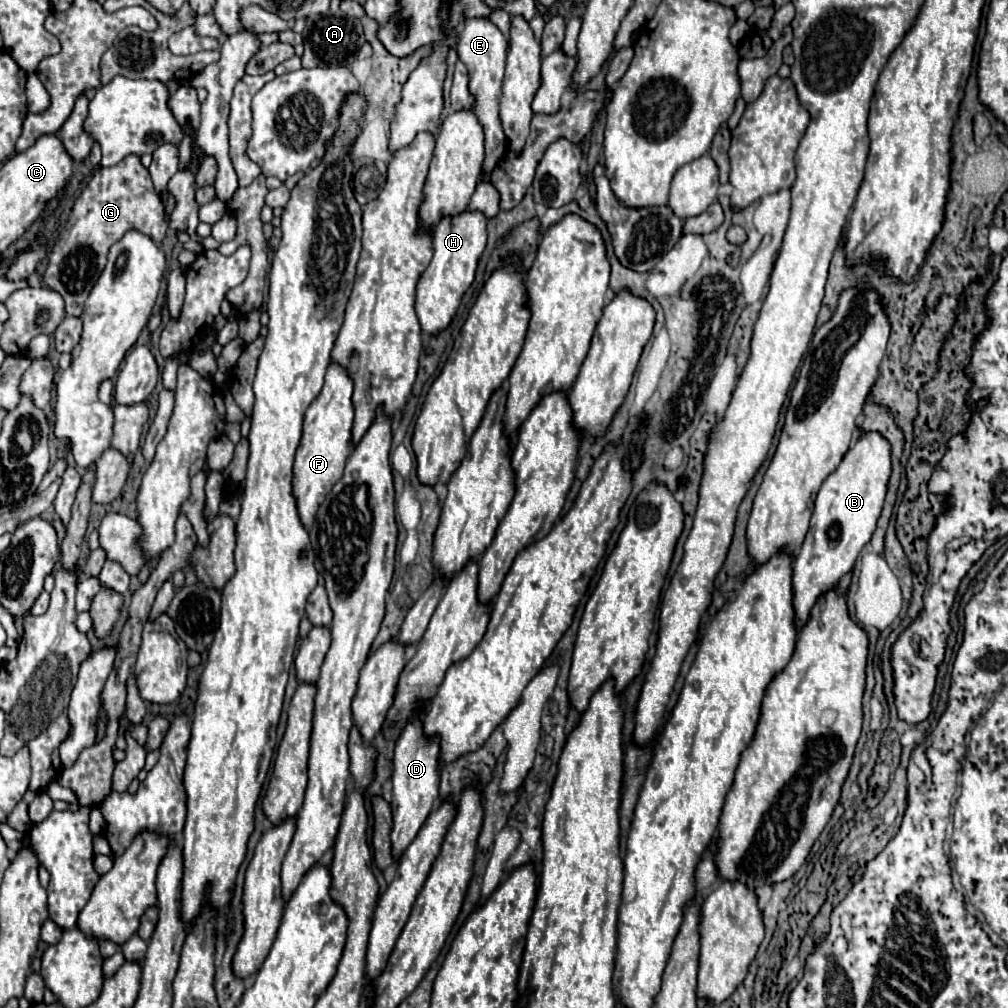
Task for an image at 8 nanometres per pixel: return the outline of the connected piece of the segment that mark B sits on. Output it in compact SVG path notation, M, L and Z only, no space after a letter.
M867 432L853 442L839 468L823 482L815 500L809 532L793 562L793 610L797 630L809 620L817 598L839 584L853 568L863 546L871 540L891 476L889 450L891 448L881 434Z

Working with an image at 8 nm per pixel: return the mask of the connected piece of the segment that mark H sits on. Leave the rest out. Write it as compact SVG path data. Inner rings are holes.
M463 212L451 218L447 216L433 230L433 260L417 284L417 300L415 300L415 310L423 332L437 336L451 324L455 312L459 310L463 294L475 280L475 270L485 250L485 244L487 244L487 218L481 212Z

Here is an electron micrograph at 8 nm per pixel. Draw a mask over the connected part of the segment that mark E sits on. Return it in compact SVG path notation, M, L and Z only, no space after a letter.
M471 18L459 32L457 54L459 60L469 70L469 92L473 96L469 110L479 118L479 124L483 126L485 132L485 162L483 162L481 178L487 178L507 152L507 138L503 134L499 120L499 96L501 96L501 82L503 82L503 70L507 58L507 40L499 32L499 28L491 24L487 18Z

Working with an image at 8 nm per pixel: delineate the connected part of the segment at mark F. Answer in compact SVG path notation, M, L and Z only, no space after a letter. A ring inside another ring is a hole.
M331 364L325 374L325 386L303 416L303 436L293 464L293 498L297 502L299 520L309 528L315 520L319 504L327 498L335 482L343 476L345 462L353 452L351 446L353 406L351 406L351 378L341 366Z

